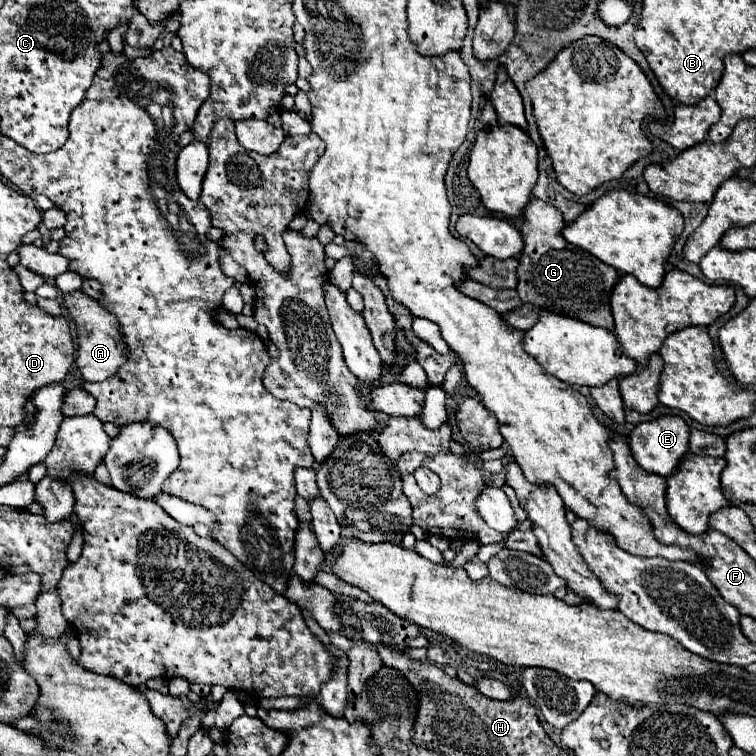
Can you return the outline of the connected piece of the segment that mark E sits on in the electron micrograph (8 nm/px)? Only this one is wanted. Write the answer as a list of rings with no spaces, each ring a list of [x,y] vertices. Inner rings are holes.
[[[662,415],[658,419],[652,421],[644,421],[638,423],[632,433],[630,433],[630,449],[634,453],[636,463],[650,471],[650,473],[658,473],[662,477],[668,477],[674,469],[678,459],[682,459],[682,455],[688,451],[688,437],[690,437],[690,427],[686,425],[686,421],[678,415]]]

